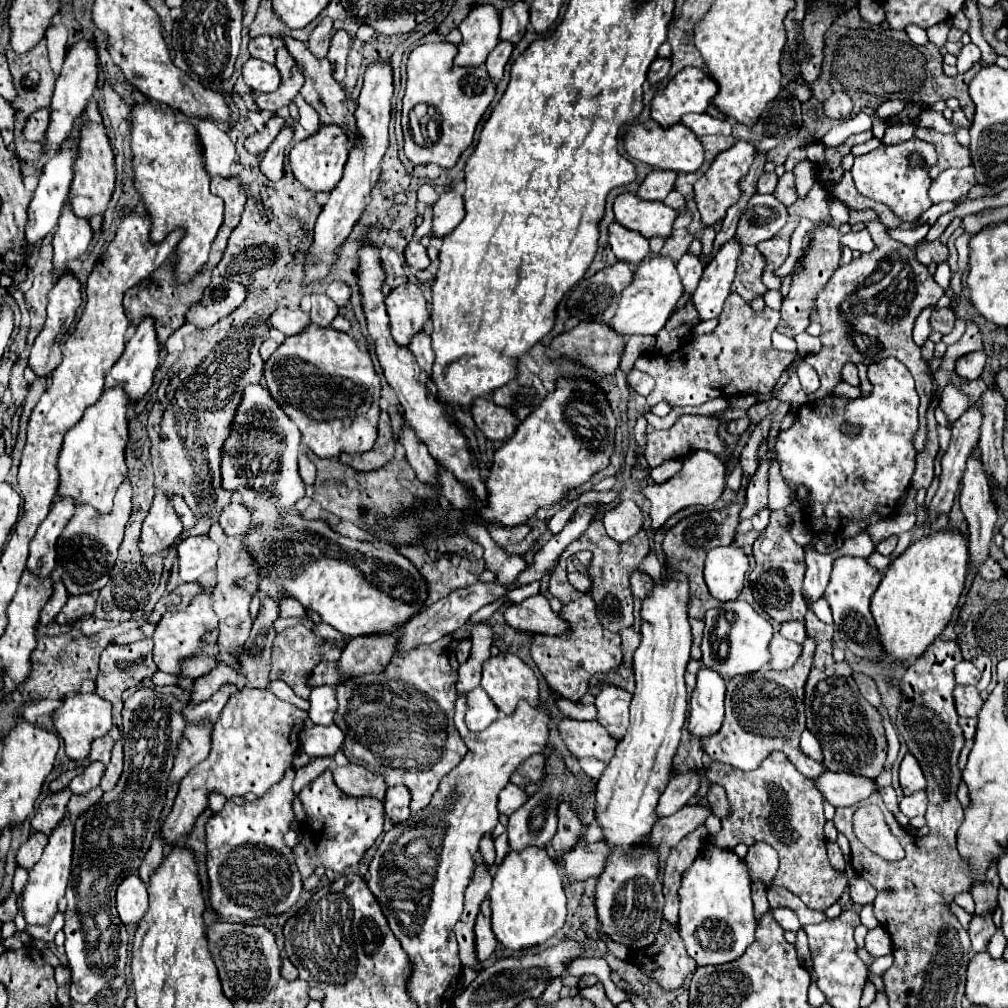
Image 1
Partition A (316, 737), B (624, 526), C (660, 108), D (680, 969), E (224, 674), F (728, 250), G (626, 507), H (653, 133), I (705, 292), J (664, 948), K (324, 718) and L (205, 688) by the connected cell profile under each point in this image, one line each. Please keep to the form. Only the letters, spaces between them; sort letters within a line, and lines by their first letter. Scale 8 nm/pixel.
A
B G
C
D J
E L
F I
H
K

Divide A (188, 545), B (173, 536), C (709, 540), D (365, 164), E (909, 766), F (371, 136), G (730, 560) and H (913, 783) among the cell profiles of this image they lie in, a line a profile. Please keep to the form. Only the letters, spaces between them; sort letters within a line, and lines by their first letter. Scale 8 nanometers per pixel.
A
B
C
D F
E H
G

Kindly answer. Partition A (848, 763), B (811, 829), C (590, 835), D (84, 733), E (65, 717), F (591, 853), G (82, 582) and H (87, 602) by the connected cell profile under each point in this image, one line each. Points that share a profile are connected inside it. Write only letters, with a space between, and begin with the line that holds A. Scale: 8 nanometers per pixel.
A
B
C
D E
F
G
H

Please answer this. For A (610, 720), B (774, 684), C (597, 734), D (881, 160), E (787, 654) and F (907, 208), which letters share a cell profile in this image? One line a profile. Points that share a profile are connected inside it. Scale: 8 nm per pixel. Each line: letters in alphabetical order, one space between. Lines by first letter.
A
B
C
D F
E

